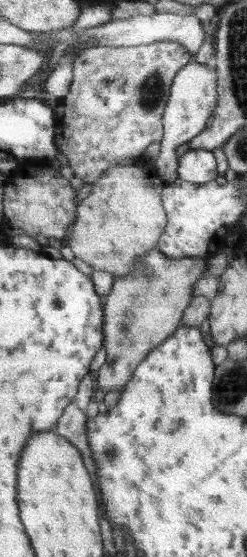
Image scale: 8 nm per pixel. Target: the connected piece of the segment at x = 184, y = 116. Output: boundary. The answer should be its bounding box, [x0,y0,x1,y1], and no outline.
[153,62,217,184]

